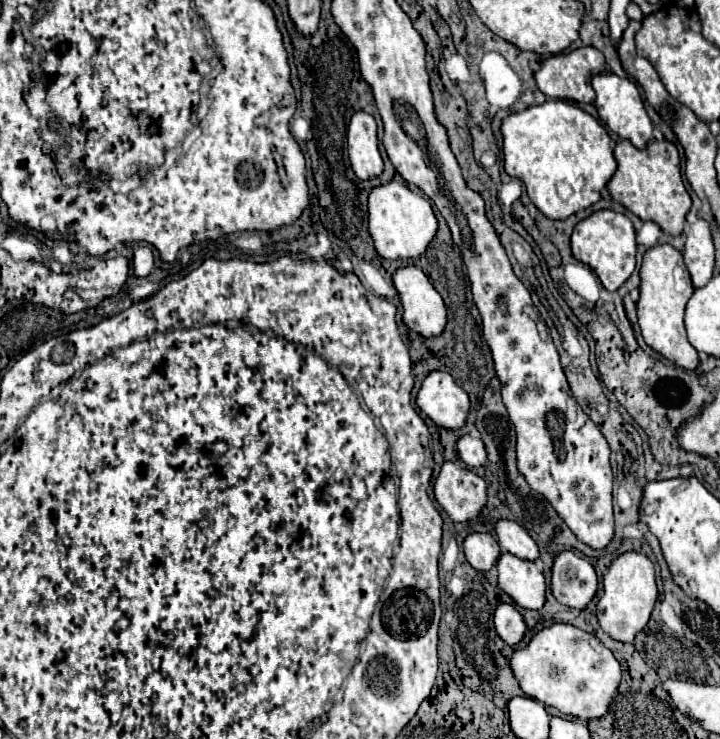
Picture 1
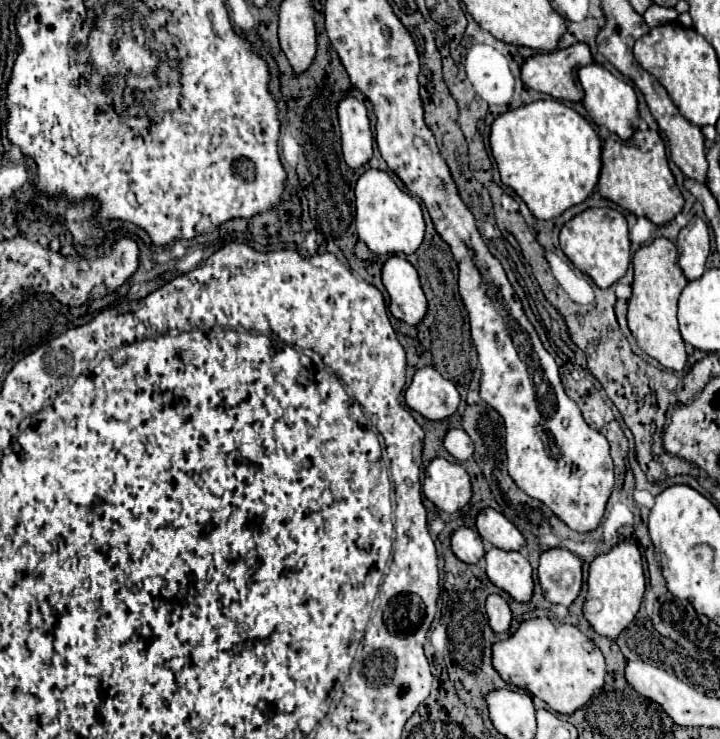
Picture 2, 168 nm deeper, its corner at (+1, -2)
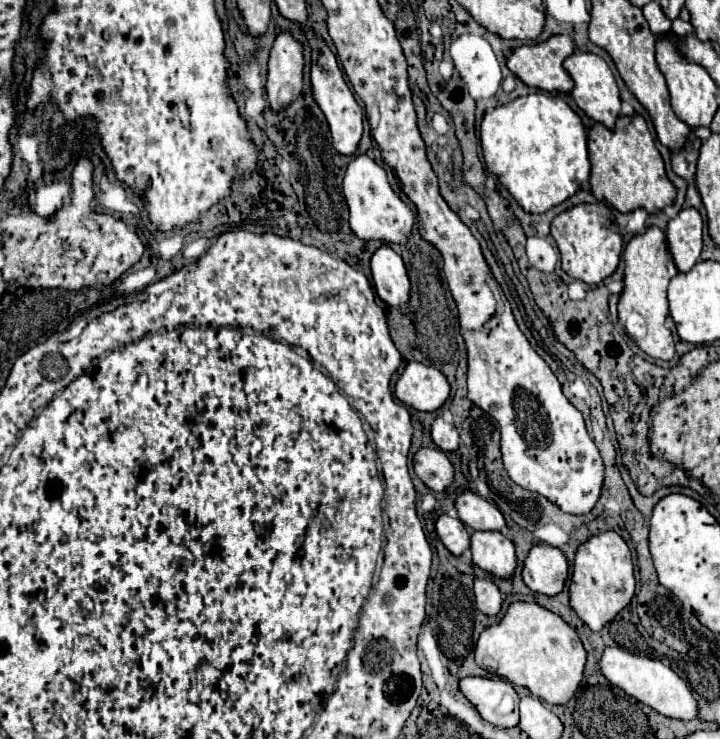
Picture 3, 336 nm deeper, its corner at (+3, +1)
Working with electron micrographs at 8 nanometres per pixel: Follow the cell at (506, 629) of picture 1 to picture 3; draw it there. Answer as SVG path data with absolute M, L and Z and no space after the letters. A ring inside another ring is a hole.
M475 579L473 593L477 609L481 609L485 615L497 615L501 611L503 599L497 585L491 579Z

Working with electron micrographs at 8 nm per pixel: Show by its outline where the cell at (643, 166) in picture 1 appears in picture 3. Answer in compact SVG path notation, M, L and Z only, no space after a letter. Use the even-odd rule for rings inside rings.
M621 115L613 131L595 123L587 133L587 149L591 161L591 193L597 199L607 201L613 209L629 213L643 207L649 213L657 213L675 201L675 187L665 173L663 157L641 115Z

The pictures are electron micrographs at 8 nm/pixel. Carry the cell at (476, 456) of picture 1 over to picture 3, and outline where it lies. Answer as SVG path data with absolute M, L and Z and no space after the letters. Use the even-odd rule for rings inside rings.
M435 417L431 423L431 439L443 451L455 451L459 447L459 433L455 425L443 421L443 417Z

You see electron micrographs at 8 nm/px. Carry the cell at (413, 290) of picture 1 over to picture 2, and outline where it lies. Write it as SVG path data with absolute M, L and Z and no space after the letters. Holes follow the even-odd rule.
M391 256L383 264L383 284L389 292L389 310L397 320L417 326L427 314L427 298L423 294L417 270L401 256Z

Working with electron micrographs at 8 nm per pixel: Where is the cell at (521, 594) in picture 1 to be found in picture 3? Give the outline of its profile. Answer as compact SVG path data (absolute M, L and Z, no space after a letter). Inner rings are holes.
M475 531L471 535L473 563L497 577L515 573L515 547L499 531Z

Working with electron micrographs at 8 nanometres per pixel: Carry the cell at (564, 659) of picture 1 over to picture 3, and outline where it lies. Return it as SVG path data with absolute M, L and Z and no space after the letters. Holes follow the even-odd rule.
M511 603L499 623L485 627L473 653L481 669L503 677L513 685L527 687L533 695L551 705L565 705L583 679L585 649L575 629L539 603Z

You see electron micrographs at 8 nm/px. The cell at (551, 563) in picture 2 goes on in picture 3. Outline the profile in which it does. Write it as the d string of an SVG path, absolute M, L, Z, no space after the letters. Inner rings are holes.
M535 545L523 561L523 583L533 593L557 595L569 575L569 565L561 549L551 545Z

